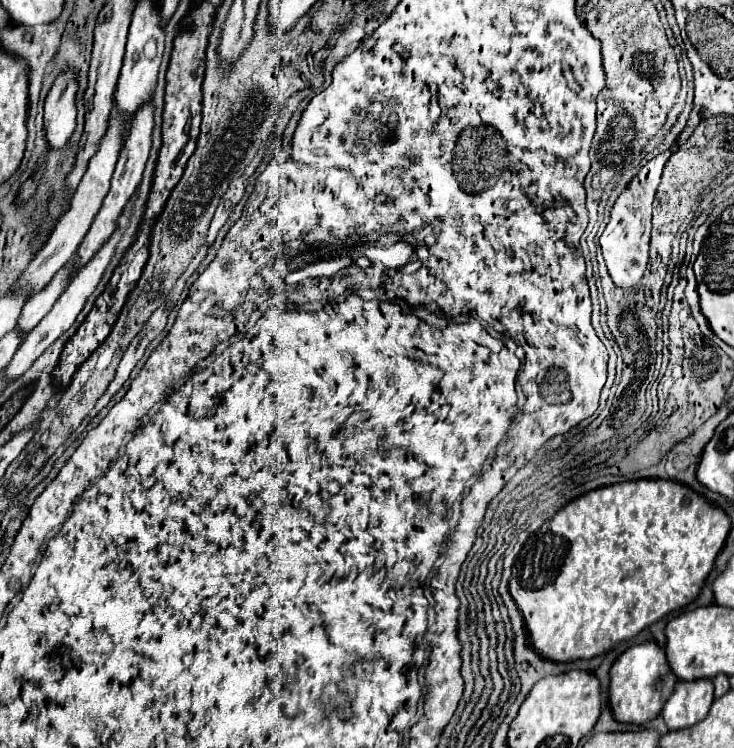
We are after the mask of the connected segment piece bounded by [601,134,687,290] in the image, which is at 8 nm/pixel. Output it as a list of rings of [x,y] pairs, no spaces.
[[[687,134],[681,136],[671,150],[667,150],[667,152],[659,154],[657,158],[653,158],[651,162],[647,162],[645,168],[629,182],[629,186],[621,192],[615,204],[613,204],[613,208],[611,208],[611,220],[609,220],[607,228],[601,234],[601,250],[603,250],[603,258],[605,258],[605,264],[607,264],[609,276],[615,282],[617,288],[629,290],[629,288],[637,286],[643,272],[645,272],[645,264],[649,260],[649,234],[651,234],[653,196],[655,196],[657,186],[659,186],[659,178],[661,178],[665,162],[669,160],[671,152],[677,150],[679,142],[683,142],[685,138],[687,138]]]

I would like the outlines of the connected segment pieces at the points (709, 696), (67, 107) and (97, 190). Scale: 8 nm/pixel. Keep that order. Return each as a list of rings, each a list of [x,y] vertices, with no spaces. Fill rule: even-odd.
[[[707,678],[695,682],[679,682],[675,686],[675,694],[663,706],[663,718],[669,730],[689,728],[701,722],[715,702],[713,696],[713,682]]]
[[[67,70],[55,80],[45,100],[43,124],[49,150],[63,148],[75,130],[75,116],[77,116],[75,92],[77,92],[77,82],[73,78],[73,72]]]
[[[113,108],[111,112],[111,118],[109,118],[109,128],[107,128],[107,134],[103,136],[101,140],[101,146],[97,150],[97,154],[91,158],[89,162],[89,168],[71,200],[71,210],[57,222],[49,242],[35,254],[35,258],[29,262],[29,266],[23,270],[23,274],[11,284],[9,292],[19,292],[19,296],[35,296],[39,294],[51,280],[53,276],[71,260],[71,256],[75,254],[79,242],[85,238],[103,198],[107,196],[107,190],[109,190],[109,180],[111,180],[111,174],[115,170],[115,162],[119,158],[119,150],[121,150],[121,144],[123,138],[121,138],[121,122],[119,122],[119,112]]]

